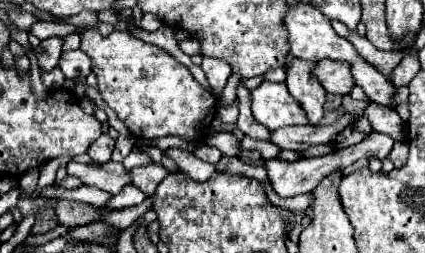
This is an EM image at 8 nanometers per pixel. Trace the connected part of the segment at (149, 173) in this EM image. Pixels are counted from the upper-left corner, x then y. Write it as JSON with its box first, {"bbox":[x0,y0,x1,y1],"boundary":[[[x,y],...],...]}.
{"bbox":[130,162,170,196],"boundary":[[[150,162],[148,166],[138,166],[138,168],[130,170],[130,174],[132,174],[134,186],[138,186],[146,196],[152,196],[156,192],[158,184],[170,174],[170,170]]]}

